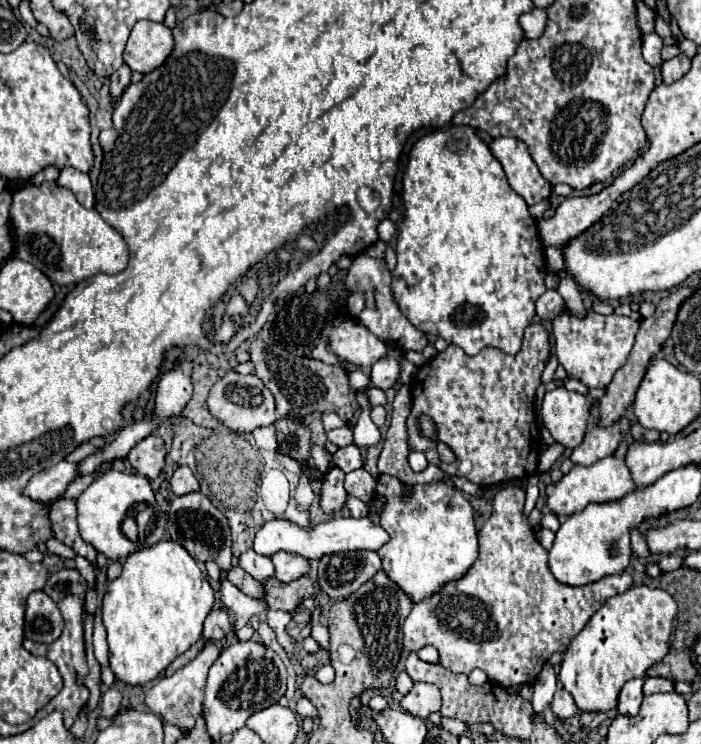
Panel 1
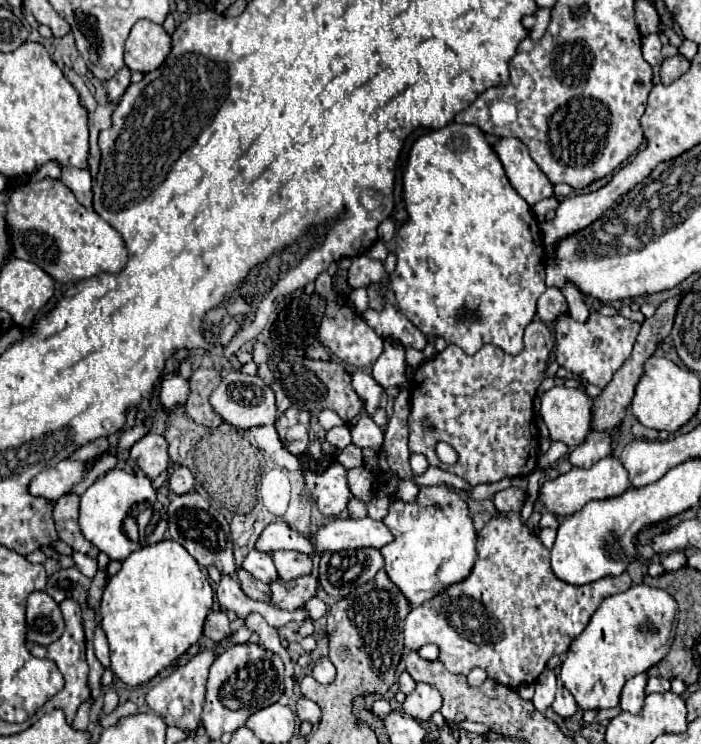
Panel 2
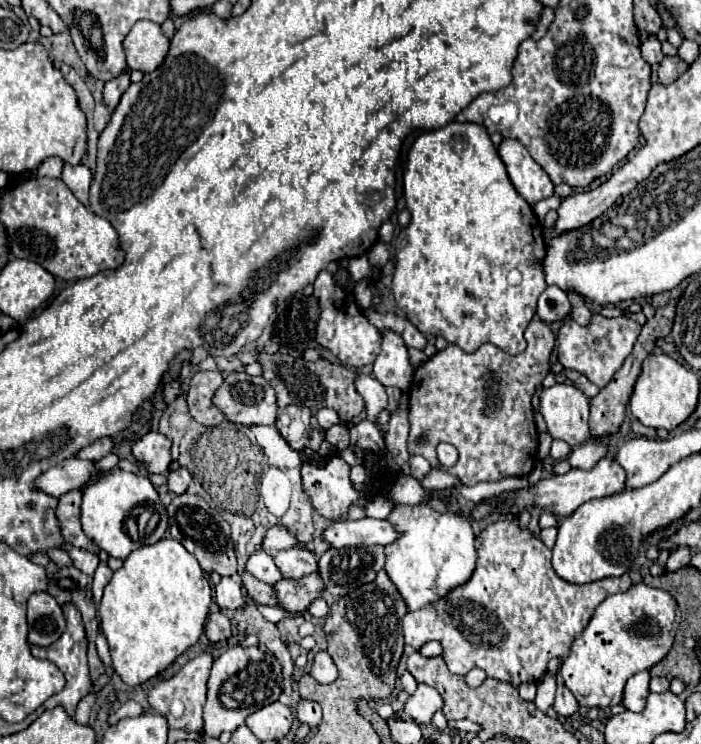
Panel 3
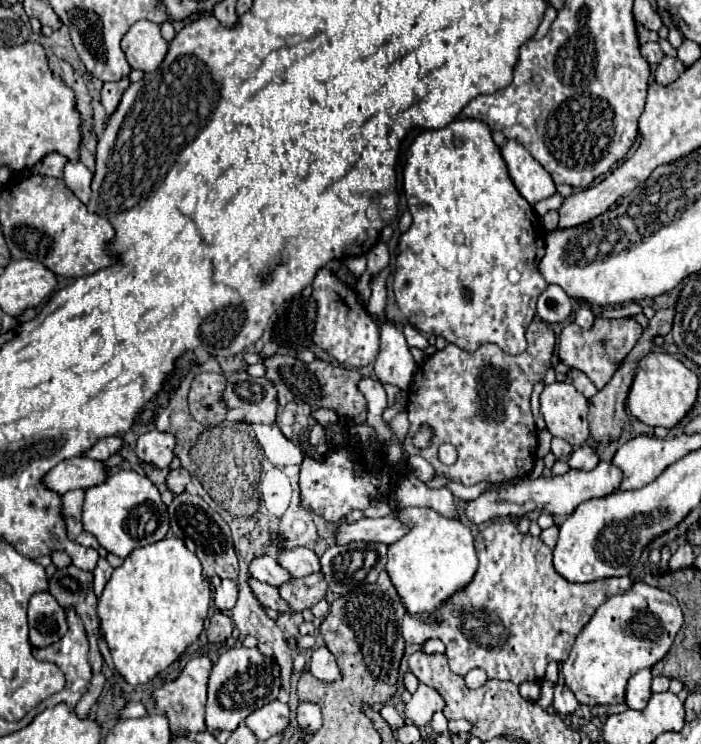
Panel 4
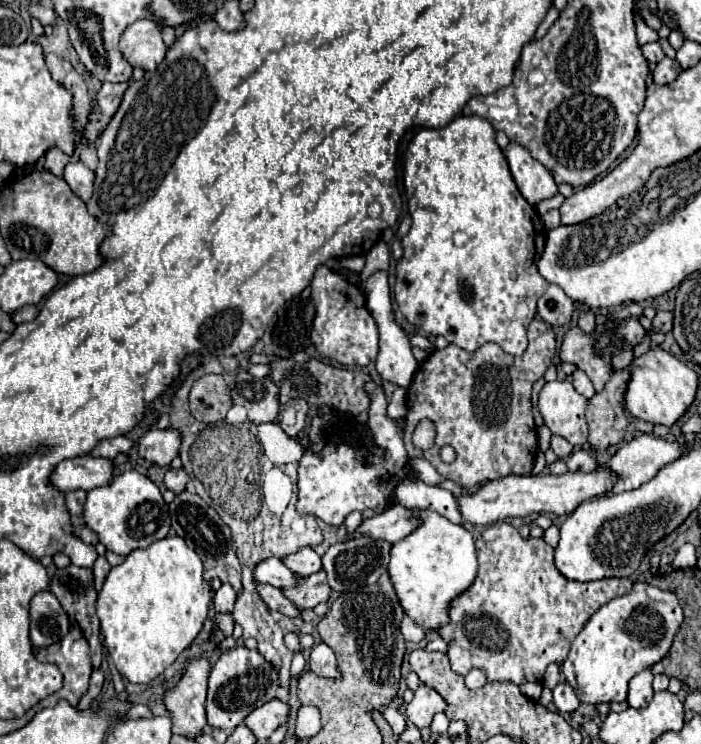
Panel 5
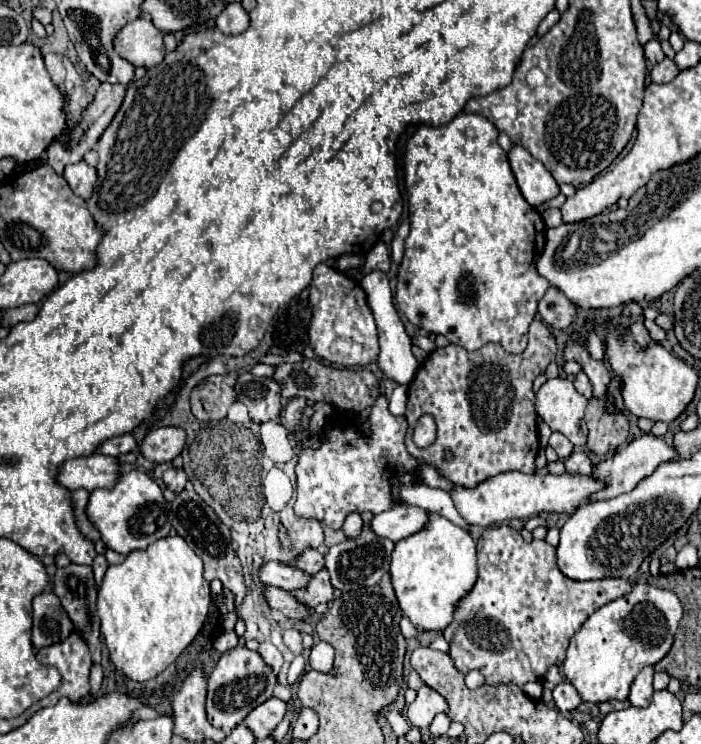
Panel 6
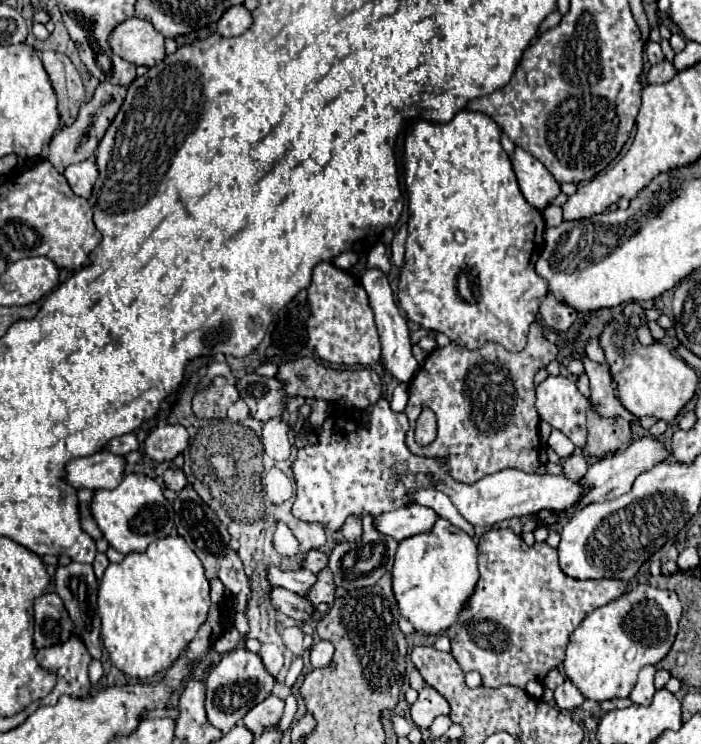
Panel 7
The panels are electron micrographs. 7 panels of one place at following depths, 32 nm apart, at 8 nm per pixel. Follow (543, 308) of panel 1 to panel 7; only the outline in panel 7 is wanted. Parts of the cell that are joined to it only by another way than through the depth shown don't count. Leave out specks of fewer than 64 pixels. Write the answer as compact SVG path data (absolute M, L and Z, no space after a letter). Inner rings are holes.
M548 292L540 304L540 316L548 328L566 332L578 318L578 312L564 300L558 300L552 292Z

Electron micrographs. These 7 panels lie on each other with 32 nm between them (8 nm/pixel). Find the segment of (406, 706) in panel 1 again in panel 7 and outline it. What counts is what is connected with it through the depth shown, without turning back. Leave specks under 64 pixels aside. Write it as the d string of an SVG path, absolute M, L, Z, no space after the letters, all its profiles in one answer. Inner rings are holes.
M424 686L418 694L418 700L410 706L408 716L418 728L430 728L430 724L438 714L448 714L448 712L450 712L448 702L434 688Z

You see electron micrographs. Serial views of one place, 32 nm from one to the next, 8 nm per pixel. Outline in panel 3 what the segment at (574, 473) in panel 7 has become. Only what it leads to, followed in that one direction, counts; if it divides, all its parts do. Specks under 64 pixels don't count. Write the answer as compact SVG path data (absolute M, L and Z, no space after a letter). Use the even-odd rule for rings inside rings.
M592 436L588 442L584 442L582 446L576 446L570 456L568 456L568 462L574 466L574 468L592 468L600 458L604 458L608 452L608 446L604 442L604 438L596 438Z

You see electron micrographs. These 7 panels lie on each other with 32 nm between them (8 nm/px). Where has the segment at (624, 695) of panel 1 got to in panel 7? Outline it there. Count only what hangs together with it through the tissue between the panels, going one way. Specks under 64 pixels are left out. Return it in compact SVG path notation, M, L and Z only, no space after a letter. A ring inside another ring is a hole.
M644 666L638 674L638 682L634 684L632 692L630 692L630 700L632 704L636 706L648 706L652 702L652 696L654 696L654 672L656 668L654 666Z

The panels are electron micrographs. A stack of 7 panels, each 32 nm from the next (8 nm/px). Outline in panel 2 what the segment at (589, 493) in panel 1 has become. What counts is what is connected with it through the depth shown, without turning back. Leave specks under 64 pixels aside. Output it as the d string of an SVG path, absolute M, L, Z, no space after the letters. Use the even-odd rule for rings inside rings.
M608 456L608 458L598 460L590 468L574 466L568 474L562 474L556 480L544 482L544 486L540 490L540 500L544 502L544 506L552 514L556 514L556 516L570 516L572 512L578 512L580 508L584 508L584 504L588 504L590 500L616 498L616 496L622 496L630 488L632 488L632 484L630 484L630 478L628 478L628 470L622 466L622 462L618 458Z

